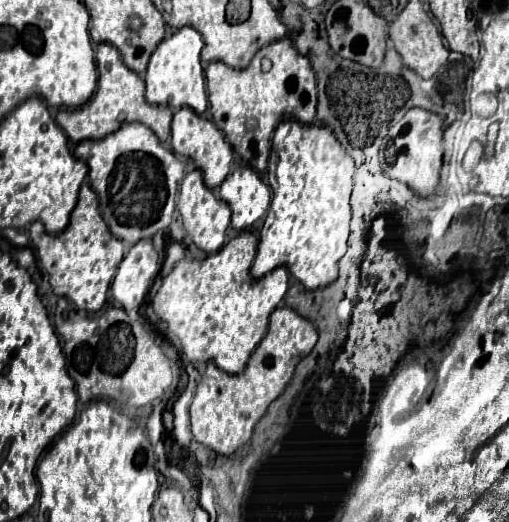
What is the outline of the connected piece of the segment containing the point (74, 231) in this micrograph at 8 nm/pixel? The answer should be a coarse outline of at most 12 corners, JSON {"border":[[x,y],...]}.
{"border":[[80,187],[62,233],[30,225],[52,291],[98,311],[124,245]]}

